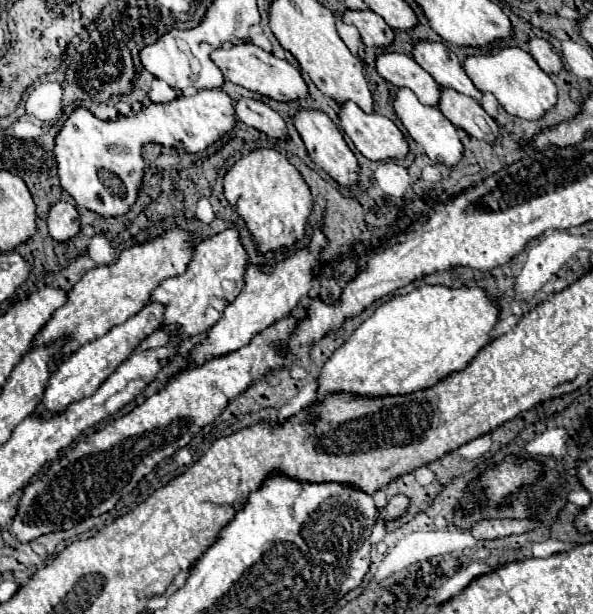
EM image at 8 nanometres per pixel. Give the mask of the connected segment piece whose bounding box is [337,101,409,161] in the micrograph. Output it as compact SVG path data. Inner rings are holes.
M353 101L341 103L337 115L341 129L367 159L383 161L407 155L407 141L391 119L379 113L365 113Z

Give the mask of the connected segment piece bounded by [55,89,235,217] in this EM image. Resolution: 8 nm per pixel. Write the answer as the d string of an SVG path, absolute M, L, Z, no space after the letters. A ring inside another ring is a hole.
M201 89L191 97L179 95L169 103L149 103L149 107L141 107L131 115L117 115L115 119L107 119L107 121L101 121L89 109L79 107L69 115L69 119L63 123L61 131L55 137L55 157L57 157L61 187L75 199L77 205L83 205L103 217L125 215L129 207L135 203L141 185L143 167L145 167L141 157L141 147L145 143L159 143L165 147L197 153L207 149L227 131L231 131L233 125L235 125L233 99L221 89Z

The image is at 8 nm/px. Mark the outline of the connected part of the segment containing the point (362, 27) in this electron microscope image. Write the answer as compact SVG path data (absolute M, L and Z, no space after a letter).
M347 9L343 13L343 23L355 25L361 33L363 43L369 47L387 47L395 37L393 29L383 21L383 17L373 13L371 9L363 9L363 11Z

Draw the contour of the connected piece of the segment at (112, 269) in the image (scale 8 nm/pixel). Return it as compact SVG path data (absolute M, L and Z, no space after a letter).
M173 225L171 229L145 243L137 243L121 251L117 263L101 265L87 271L81 281L75 283L75 287L69 291L67 303L53 313L53 319L35 337L35 345L45 345L59 337L69 337L63 347L63 355L69 355L81 345L105 335L115 325L139 313L139 309L143 309L143 305L149 301L151 293L159 287L161 281L185 273L187 265L191 263L193 251L193 233L185 231L179 225Z

